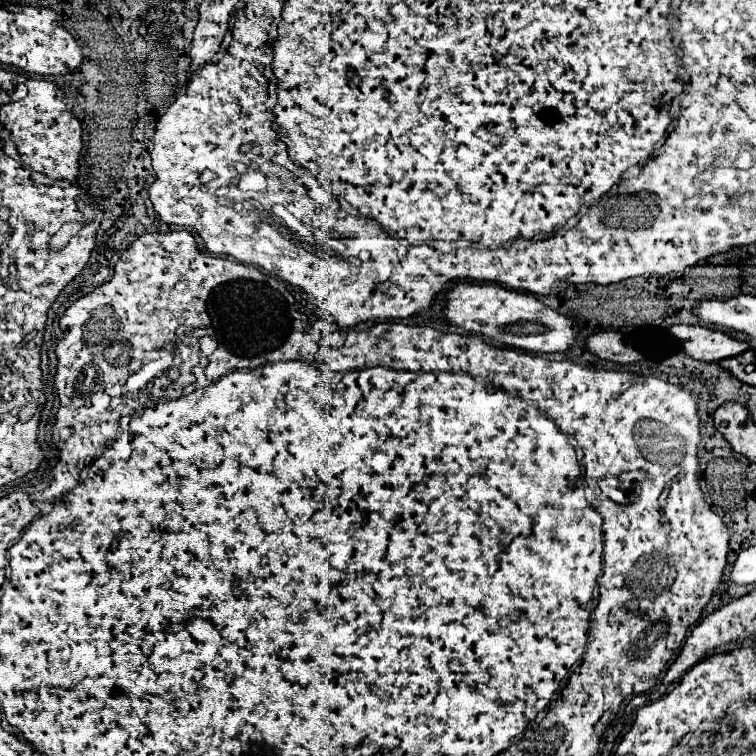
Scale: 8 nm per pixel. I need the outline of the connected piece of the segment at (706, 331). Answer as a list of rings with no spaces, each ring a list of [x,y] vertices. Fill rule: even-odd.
[[[671,326],[669,332],[683,342],[685,354],[703,362],[719,362],[749,350],[745,340],[731,338],[707,326]]]

